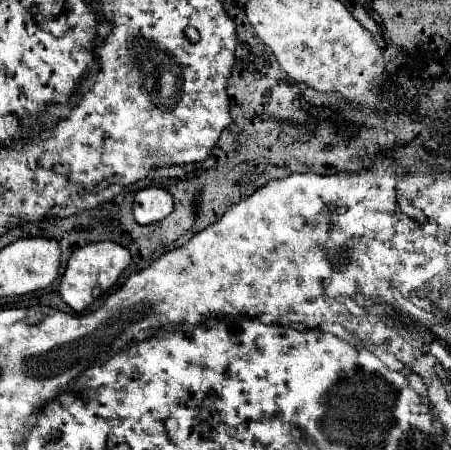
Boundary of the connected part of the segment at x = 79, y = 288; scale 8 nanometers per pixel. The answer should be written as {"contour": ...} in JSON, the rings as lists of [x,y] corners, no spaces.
{"contour":[[[93,242],[93,244],[87,244],[83,248],[77,248],[67,262],[67,270],[65,270],[61,284],[59,284],[61,298],[75,312],[85,310],[93,302],[93,288],[99,288],[101,292],[111,290],[117,284],[121,272],[129,266],[129,262],[131,262],[129,250],[115,244],[115,242]]]}

